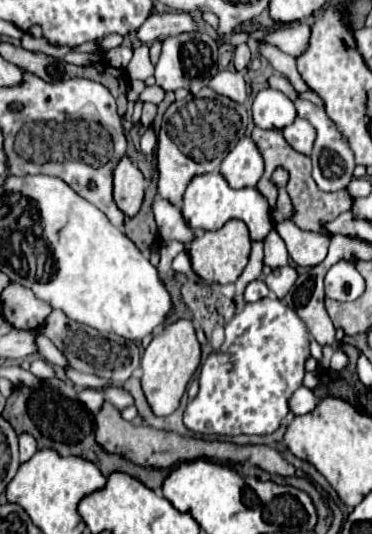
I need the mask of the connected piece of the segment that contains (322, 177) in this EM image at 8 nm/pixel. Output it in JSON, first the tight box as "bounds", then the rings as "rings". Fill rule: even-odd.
{"bounds":[294,98,354,192],"rings":[[[296,98],[294,100],[294,106],[296,106],[296,112],[300,118],[306,118],[314,128],[316,128],[316,142],[314,142],[314,148],[312,148],[312,176],[318,184],[320,190],[326,190],[326,192],[332,192],[332,190],[342,190],[348,186],[348,182],[352,180],[352,170],[354,170],[354,156],[348,148],[348,144],[344,142],[342,134],[336,130],[334,122],[326,116],[326,112],[318,106],[314,106],[310,100],[302,100],[302,98]],[[336,168],[340,168],[340,176],[336,176]]]}

